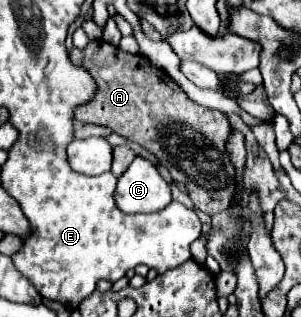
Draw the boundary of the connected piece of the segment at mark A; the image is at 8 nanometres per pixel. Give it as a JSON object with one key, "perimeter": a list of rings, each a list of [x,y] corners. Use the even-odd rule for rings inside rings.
{"perimeter":[[[102,39],[90,41],[86,49],[74,47],[70,61],[84,67],[96,81],[92,101],[78,105],[74,119],[110,127],[118,135],[148,149],[170,171],[172,179],[188,189],[188,197],[198,211],[214,215],[232,205],[236,195],[236,169],[232,169],[226,151],[228,133],[232,131],[226,113],[190,101],[164,69],[154,67],[144,55],[124,53]],[[198,135],[202,137],[202,145],[196,141]],[[210,153],[220,157],[214,159]]]}

